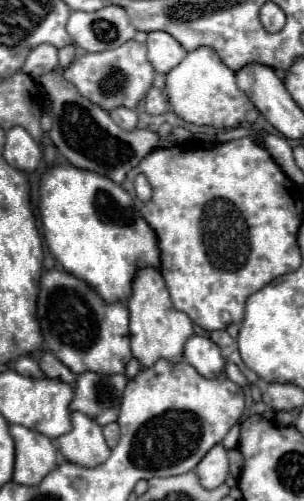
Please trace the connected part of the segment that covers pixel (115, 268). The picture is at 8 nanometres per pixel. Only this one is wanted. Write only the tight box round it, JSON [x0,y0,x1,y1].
[39,162,161,302]

